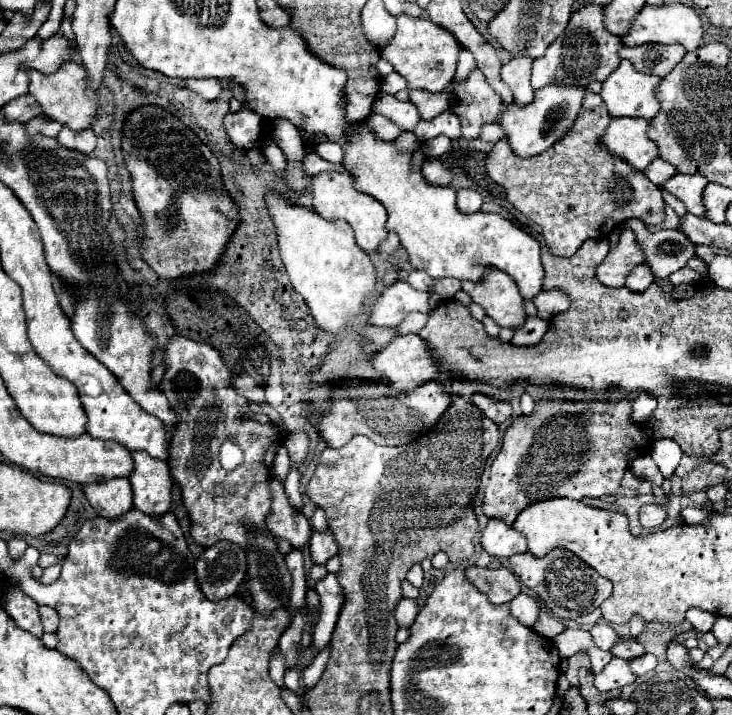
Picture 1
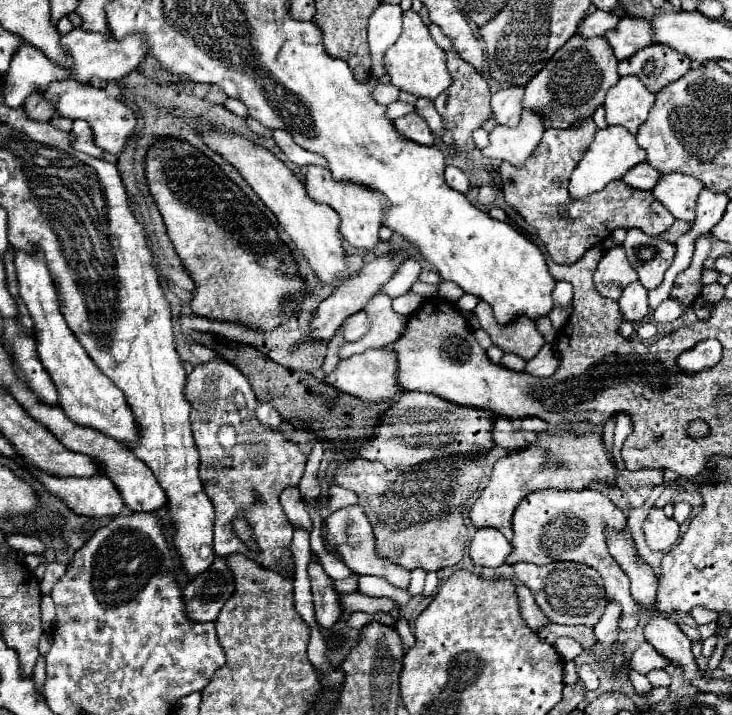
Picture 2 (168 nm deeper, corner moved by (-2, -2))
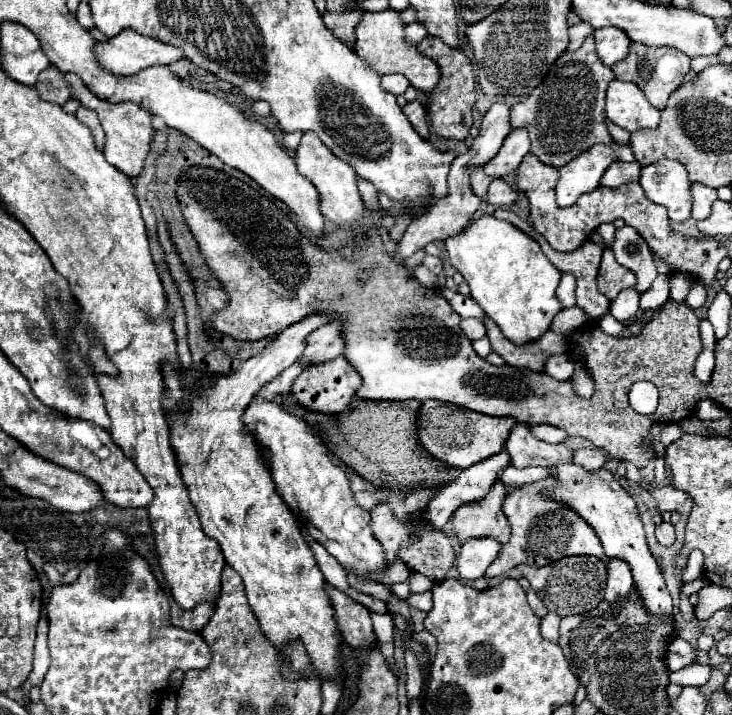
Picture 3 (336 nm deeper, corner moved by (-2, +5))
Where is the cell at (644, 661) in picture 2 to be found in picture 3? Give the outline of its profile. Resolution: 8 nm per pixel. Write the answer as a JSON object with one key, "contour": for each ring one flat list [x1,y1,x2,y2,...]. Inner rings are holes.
{"contour":[[673,638,673,642,669,644,669,652,667,652,665,662,671,672,681,670,681,668,695,662,695,648,689,642,685,642,683,638]]}

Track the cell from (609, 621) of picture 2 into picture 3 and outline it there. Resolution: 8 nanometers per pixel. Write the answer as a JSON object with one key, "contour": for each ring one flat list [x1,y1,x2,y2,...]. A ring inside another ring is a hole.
{"contour":[[613,558,607,564,609,578,607,578,607,588,605,588,605,600,607,602,617,602,621,598,627,598,631,586,633,586,633,576,629,570,627,562,621,562,621,558]]}

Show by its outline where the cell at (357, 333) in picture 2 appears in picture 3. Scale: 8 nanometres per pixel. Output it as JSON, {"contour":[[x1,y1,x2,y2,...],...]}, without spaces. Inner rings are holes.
{"contour":[[335,320,309,334,309,338,305,340,303,356,299,360,305,368,309,368,329,362,341,356,343,352,345,352,345,342,341,336,341,320]]}

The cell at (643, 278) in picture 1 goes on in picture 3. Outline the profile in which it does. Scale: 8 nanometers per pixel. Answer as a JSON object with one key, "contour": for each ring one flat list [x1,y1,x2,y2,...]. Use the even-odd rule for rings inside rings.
{"contour":[[627,288,627,290,621,290,619,296,615,298,615,302,611,302,611,308,609,312,613,312,613,316,619,320,619,322,625,322,629,318,633,318,639,310,639,292,635,288]]}

